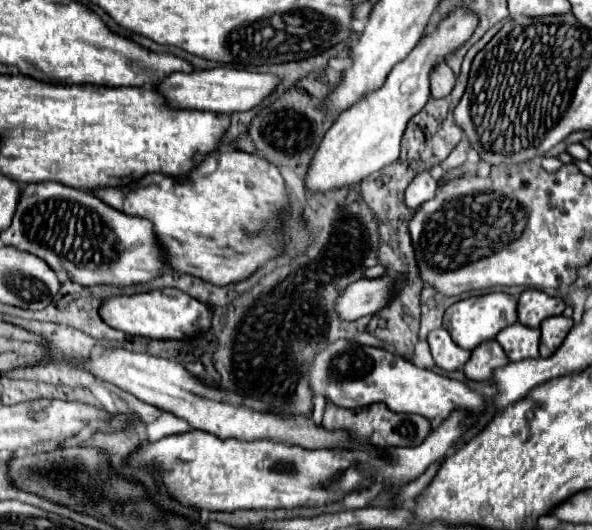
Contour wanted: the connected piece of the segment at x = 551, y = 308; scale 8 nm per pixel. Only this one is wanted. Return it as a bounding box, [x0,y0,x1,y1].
[519,290,565,328]

